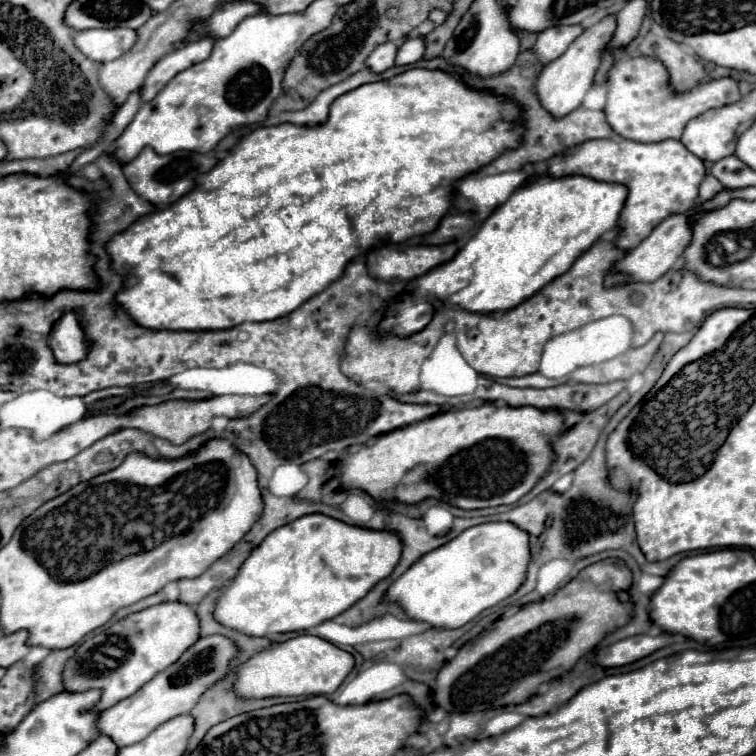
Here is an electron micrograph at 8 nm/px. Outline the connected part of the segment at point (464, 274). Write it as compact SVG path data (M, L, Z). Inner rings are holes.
M539 176L519 190L513 192L513 196L493 210L493 214L481 224L479 232L445 264L433 268L431 272L419 276L405 292L403 300L395 304L397 316L385 318L381 322L381 332L391 332L397 336L411 336L425 328L425 324L433 316L433 306L429 304L429 298L437 298L443 302L451 302L455 306L461 306L469 312L499 312L515 308L515 304L521 304L531 296L531 292L539 292L543 284L549 284L555 280L555 276L561 276L571 268L571 264L587 250L593 242L597 242L605 232L615 228L619 214L627 200L627 186L615 184L615 182L599 182L589 176Z

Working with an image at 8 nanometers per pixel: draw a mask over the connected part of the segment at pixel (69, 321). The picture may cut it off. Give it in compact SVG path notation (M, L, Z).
M65 312L51 332L49 344L53 348L53 354L57 362L61 364L73 364L85 358L89 350L89 342L85 342L85 334L79 326L75 312Z

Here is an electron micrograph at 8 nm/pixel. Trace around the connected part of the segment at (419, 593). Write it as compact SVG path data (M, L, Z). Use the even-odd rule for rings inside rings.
M485 522L467 528L457 538L427 552L417 560L403 576L399 576L387 590L387 600L399 602L409 618L429 622L435 628L459 628L479 616L483 610L499 604L501 600L515 594L527 578L527 566L531 562L529 534L511 522Z

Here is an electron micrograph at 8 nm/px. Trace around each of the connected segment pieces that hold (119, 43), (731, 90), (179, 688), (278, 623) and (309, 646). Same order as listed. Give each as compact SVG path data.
M103 28L77 32L73 40L85 56L97 62L109 62L135 46L137 32L131 28Z
M615 52L615 66L609 72L609 94L607 94L607 104L605 104L605 114L607 122L611 128L629 140L635 142L661 142L661 140L681 140L681 134L687 126L689 120L701 116L703 112L711 108L721 108L727 104L733 104L741 100L737 82L731 78L721 78L721 80L711 80L707 84L697 86L689 94L679 94L673 96L667 90L667 70L663 64L655 58L643 58L637 56L635 52Z
M211 634L199 638L189 650L183 652L183 656L159 672L153 680L149 680L135 696L129 696L127 700L121 700L115 704L115 708L107 708L107 712L101 712L99 716L99 730L107 736L111 736L119 748L127 744L135 744L149 736L157 726L165 724L167 720L191 712L201 696L219 680L223 680L229 672L231 660L235 660L239 654L239 648L233 640L221 634Z
M307 514L273 530L243 562L231 586L225 588L215 606L215 620L247 636L269 636L277 632L303 632L351 608L375 584L387 578L401 558L403 544L397 532L351 526L325 514Z
M299 634L281 644L255 654L249 662L237 670L235 692L245 698L267 698L267 696L323 696L333 694L355 666L353 654L337 648L335 644L313 636Z

